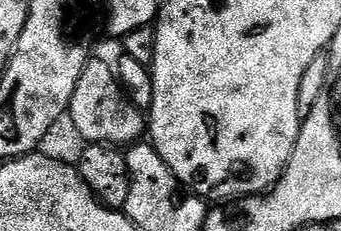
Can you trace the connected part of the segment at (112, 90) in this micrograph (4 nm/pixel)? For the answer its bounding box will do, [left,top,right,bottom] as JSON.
[67,59,147,147]

